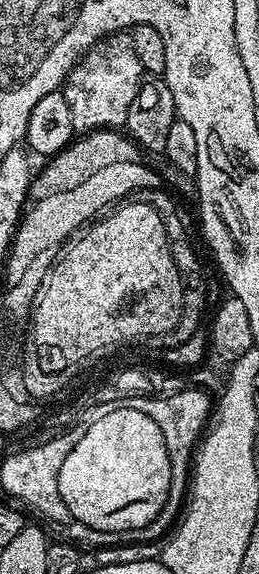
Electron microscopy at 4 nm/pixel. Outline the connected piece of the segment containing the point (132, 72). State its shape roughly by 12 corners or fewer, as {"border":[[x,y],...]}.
{"border":[[129,33],[100,38],[64,83],[75,131],[125,127],[144,81]]}

